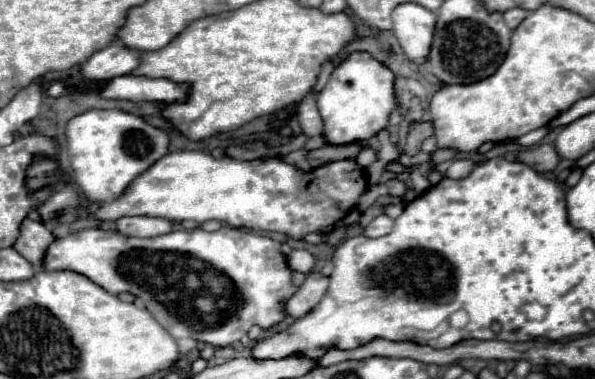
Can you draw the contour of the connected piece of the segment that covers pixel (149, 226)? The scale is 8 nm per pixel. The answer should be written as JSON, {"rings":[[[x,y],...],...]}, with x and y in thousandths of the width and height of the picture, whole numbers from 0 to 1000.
{"rings":[[[207,573],[193,588],[197,609],[224,625],[267,625],[291,609],[291,588],[267,573]]]}

